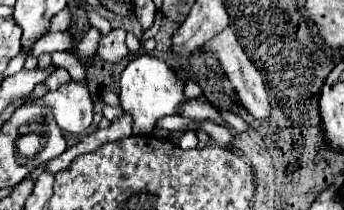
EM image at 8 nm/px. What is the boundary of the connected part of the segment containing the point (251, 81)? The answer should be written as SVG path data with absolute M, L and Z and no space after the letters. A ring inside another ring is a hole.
M228 26L224 32L214 36L210 42L206 42L204 48L214 50L218 54L232 86L236 88L236 92L240 96L242 106L256 120L268 118L270 116L270 100L268 100L268 92L264 88L262 74L252 66L252 62L244 54L232 28Z

